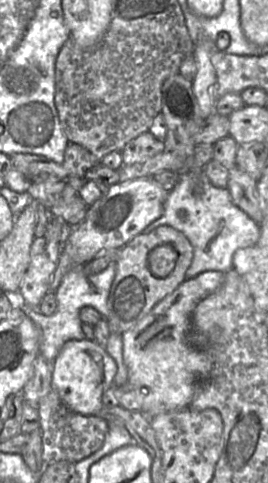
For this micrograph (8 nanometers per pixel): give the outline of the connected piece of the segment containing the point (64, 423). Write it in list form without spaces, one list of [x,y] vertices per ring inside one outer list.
[[[53,389],[37,405],[42,436],[42,457],[47,465],[58,461],[78,462],[104,443],[109,422],[96,415],[82,415],[69,409]]]

